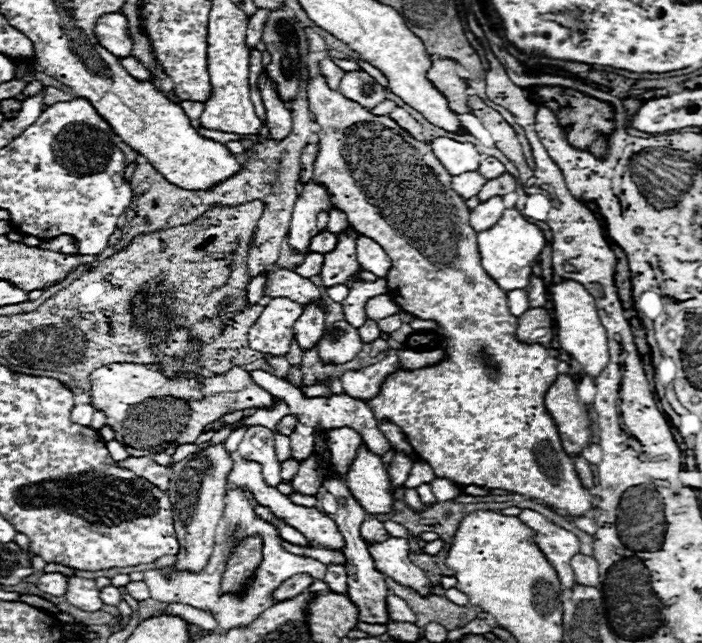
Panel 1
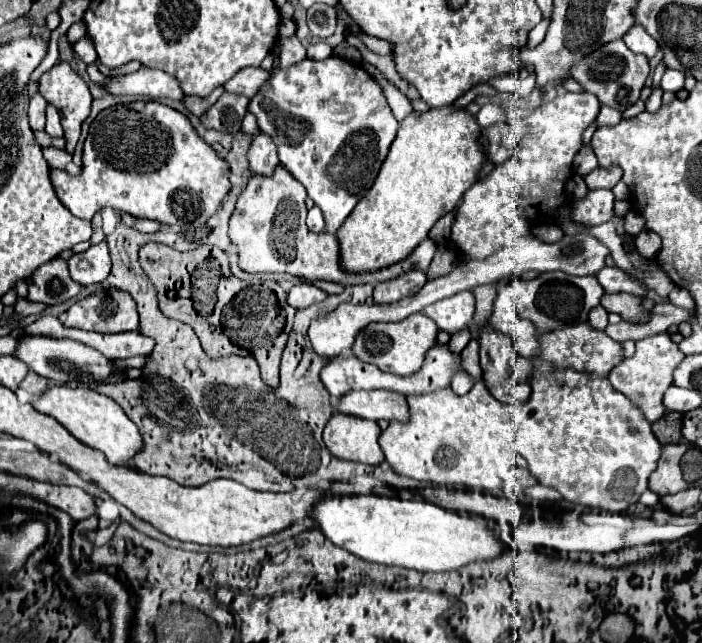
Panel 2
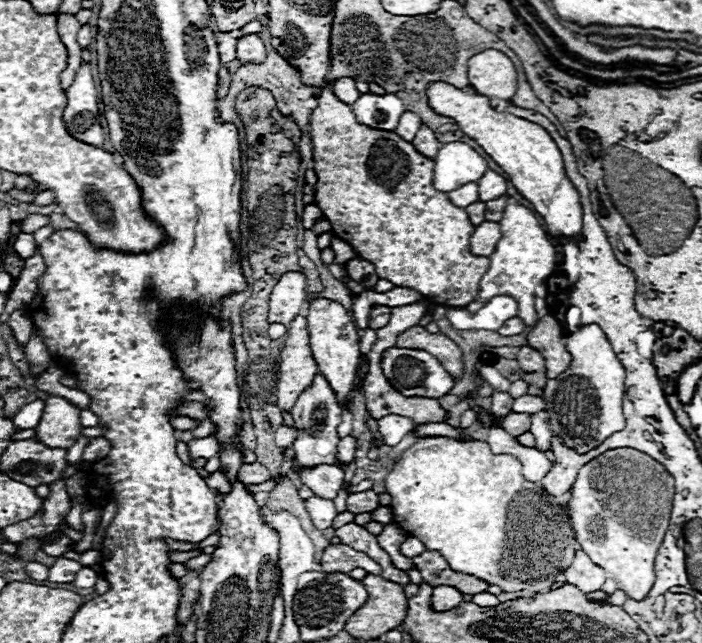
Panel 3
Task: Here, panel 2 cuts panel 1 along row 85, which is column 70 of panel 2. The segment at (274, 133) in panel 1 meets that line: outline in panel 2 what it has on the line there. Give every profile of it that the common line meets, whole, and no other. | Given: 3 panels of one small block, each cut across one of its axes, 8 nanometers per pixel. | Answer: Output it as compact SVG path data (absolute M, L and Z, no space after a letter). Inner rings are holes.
M100 242L96 246L90 246L84 254L74 254L68 260L68 266L70 266L72 278L76 282L80 282L82 286L98 284L98 282L106 280L108 268L112 266L108 244Z

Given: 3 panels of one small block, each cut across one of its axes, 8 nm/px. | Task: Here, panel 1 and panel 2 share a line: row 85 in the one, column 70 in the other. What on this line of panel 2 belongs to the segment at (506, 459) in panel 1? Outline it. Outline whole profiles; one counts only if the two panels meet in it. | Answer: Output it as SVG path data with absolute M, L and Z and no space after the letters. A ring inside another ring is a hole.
M108 288L72 304L64 326L94 332L138 330L138 308L128 292Z

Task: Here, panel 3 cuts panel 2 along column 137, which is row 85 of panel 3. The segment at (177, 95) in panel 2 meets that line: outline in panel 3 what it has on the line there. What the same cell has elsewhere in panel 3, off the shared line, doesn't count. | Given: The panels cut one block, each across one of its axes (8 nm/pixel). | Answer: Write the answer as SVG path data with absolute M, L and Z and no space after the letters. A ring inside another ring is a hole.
M90 64L80 66L72 86L66 90L66 98L68 98L68 104L62 112L62 120L70 136L90 146L102 148L104 128L100 126L100 120L98 120L100 100L90 74Z

